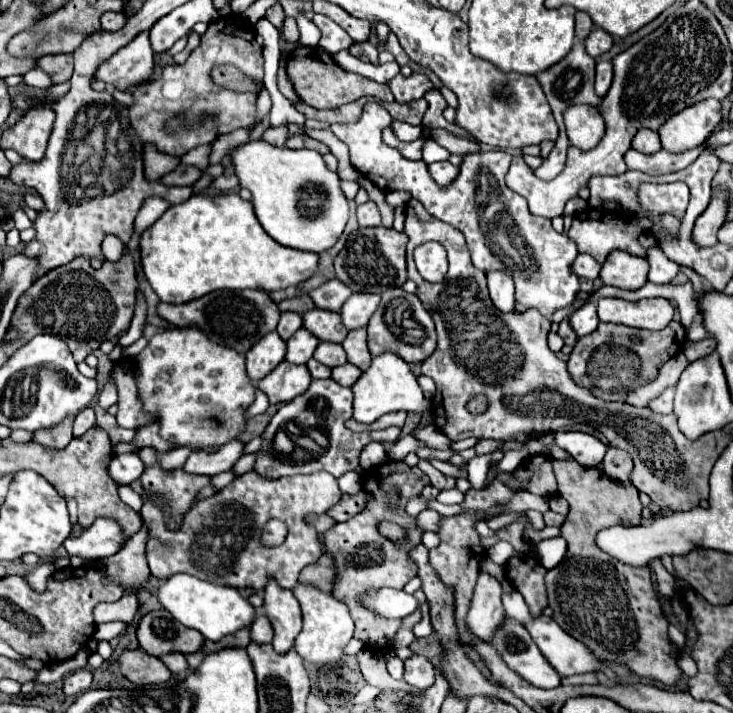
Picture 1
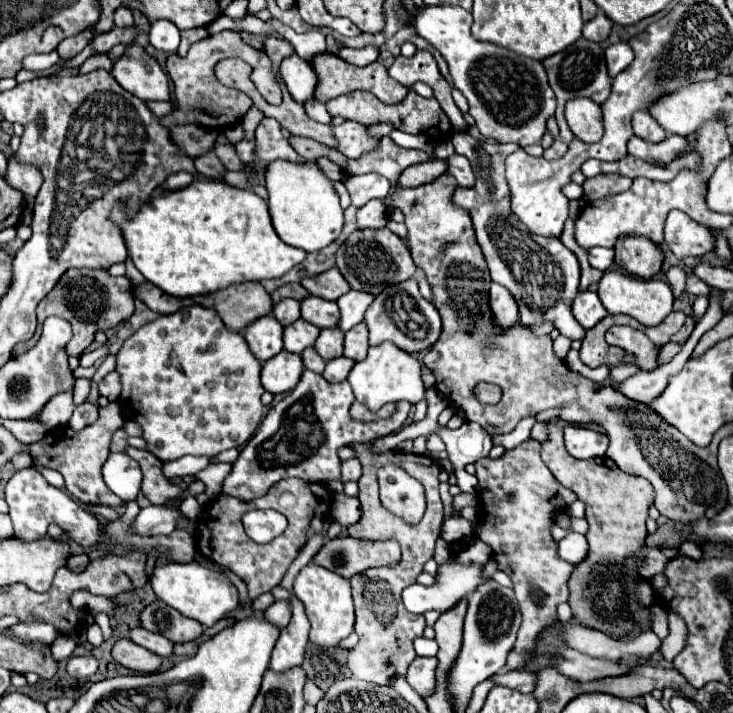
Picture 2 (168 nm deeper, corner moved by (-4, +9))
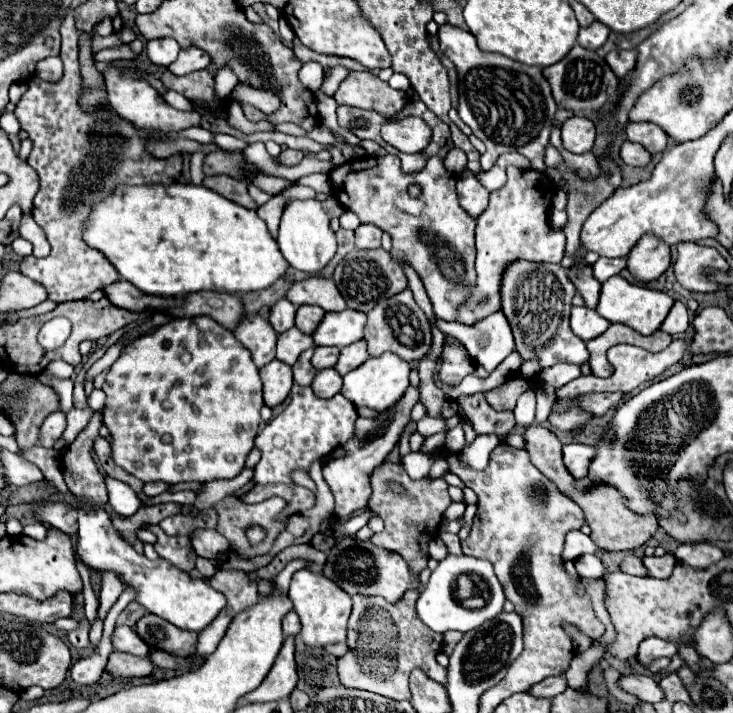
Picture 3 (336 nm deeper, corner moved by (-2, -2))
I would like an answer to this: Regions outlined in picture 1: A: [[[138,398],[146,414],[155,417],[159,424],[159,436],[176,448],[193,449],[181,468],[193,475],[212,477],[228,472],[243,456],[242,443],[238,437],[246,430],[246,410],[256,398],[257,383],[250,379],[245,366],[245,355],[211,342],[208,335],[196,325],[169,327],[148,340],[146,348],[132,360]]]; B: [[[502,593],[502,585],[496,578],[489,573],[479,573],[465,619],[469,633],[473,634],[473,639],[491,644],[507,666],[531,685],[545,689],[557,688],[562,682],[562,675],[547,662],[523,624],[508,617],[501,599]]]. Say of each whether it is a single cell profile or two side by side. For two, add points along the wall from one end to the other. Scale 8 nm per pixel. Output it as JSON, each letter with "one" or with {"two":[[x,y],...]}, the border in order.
{"A":{"two":[[237,439],[227,441],[211,452],[193,451]]},"B":{"two":[[508,618],[494,632],[491,643]]}}

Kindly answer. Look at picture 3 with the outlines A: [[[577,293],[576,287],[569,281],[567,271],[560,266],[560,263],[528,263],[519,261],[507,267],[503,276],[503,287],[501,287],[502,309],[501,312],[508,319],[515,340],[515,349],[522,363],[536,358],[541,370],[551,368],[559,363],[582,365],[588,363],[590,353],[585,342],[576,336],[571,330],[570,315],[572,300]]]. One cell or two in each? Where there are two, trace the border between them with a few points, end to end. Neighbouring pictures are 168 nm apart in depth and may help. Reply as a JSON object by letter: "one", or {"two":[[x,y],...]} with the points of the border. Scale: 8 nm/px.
{"A":"one"}

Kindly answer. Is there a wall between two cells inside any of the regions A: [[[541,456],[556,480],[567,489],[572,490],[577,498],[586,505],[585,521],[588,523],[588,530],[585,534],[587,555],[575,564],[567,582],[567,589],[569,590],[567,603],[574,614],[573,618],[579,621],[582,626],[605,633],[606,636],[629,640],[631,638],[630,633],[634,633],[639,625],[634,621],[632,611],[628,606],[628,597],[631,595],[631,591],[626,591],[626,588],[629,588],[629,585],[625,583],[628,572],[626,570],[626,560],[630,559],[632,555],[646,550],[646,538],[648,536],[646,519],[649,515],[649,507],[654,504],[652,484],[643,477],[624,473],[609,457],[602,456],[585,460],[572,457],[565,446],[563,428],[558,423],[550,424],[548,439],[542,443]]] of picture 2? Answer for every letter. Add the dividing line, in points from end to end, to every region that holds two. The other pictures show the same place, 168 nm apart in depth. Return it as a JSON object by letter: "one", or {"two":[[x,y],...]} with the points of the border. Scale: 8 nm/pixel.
{"A":"one"}

